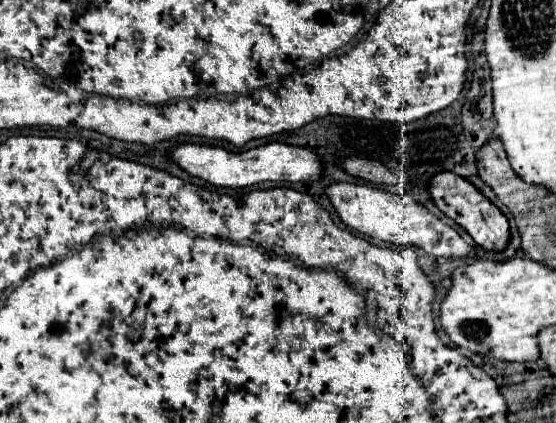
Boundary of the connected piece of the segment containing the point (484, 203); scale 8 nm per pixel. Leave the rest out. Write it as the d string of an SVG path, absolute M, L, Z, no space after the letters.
M438 172L430 178L428 192L430 192L430 198L434 200L434 204L448 218L452 218L458 226L462 226L474 238L474 242L478 246L482 246L486 250L496 250L496 252L506 248L508 238L510 238L506 216L478 188L474 188L466 178L460 178L458 174L452 174L452 172Z

